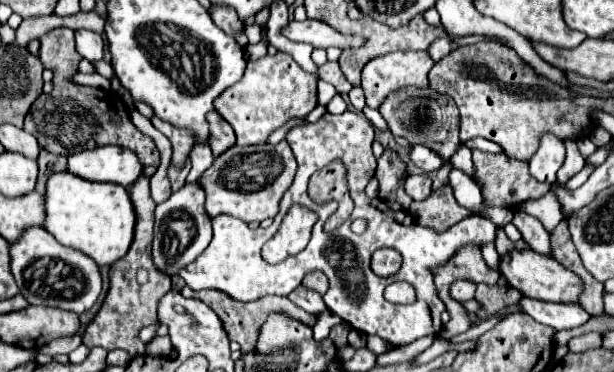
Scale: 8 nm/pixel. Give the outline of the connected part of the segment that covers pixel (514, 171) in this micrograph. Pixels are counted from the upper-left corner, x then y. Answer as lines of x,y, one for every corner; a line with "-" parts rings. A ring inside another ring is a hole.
472,150
472,162
474,162
474,180
480,186
484,202
490,206
512,208
526,200
540,198
550,190
550,184
542,184
536,178
532,178
528,162
508,158
506,154
486,154
480,150

